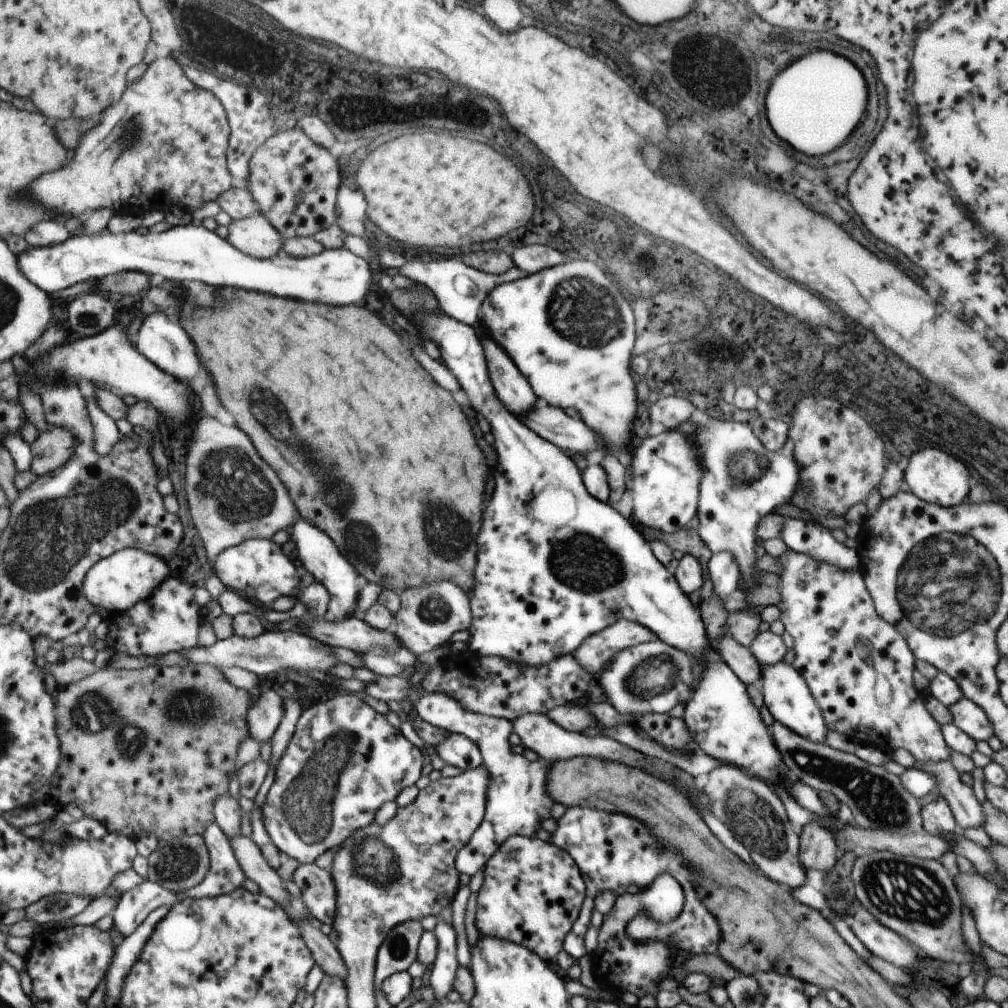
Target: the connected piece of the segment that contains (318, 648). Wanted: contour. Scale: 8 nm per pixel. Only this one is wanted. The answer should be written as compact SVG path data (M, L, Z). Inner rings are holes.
M267 630L262 636L256 638L234 635L228 640L217 641L215 645L209 647L200 645L194 650L187 650L183 653L190 658L192 665L216 665L221 669L238 666L258 676L268 676L268 674L289 668L298 670L300 673L328 673L341 663L329 644L322 644L316 638L294 630L285 632Z

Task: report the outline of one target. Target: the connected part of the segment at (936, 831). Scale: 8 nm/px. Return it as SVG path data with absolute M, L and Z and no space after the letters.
M942 795L938 800L922 806L922 819L924 832L931 835L952 834L958 829L957 820L954 818L952 807Z

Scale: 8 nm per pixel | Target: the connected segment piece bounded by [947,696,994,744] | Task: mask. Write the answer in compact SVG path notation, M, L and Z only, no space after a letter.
M963 696L956 704L947 706L952 713L952 722L962 732L966 732L978 744L978 740L988 740L994 734L989 715L971 699Z

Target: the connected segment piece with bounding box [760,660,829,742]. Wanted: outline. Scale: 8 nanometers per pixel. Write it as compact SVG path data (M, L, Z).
M780 660L780 662L772 664L772 666L760 664L760 668L762 668L760 685L764 704L774 717L774 720L797 732L802 738L808 738L810 742L825 742L829 730L824 724L824 717L818 703L812 696L806 680L799 674L799 671L794 670L793 665L787 664L784 660Z

